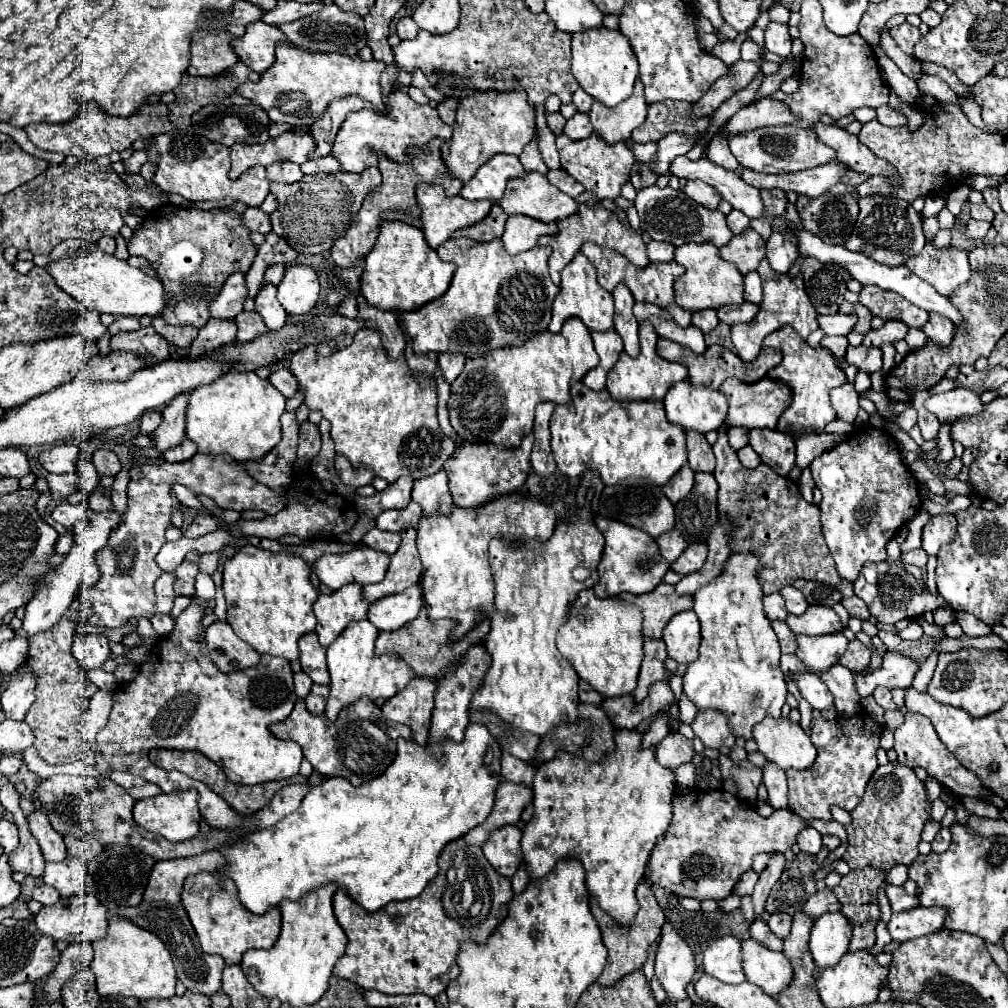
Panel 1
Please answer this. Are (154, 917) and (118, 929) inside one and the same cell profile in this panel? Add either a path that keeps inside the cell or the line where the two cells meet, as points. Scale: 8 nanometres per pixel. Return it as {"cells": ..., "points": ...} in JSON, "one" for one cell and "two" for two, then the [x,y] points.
{"cells":"two","points":[[110,915],[122,917],[124,920],[138,925],[141,929],[146,929],[157,935],[165,943],[169,953],[172,955],[178,981]]}

